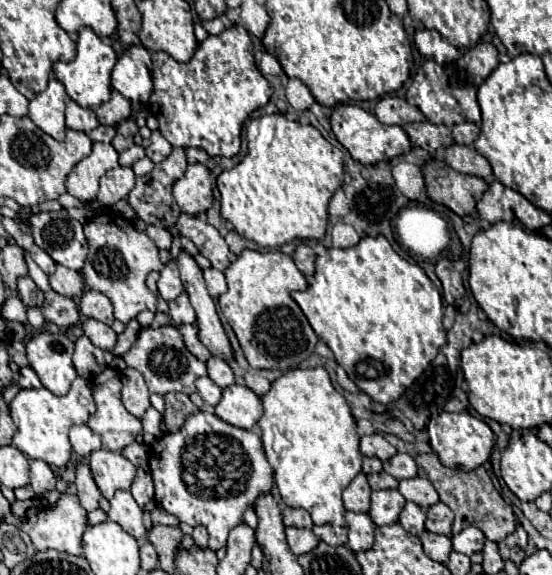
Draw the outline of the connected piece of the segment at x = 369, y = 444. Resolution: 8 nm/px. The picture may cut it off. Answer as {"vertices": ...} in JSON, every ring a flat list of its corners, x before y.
{"vertices":[[372,433,360,439,360,451,366,457,378,457,380,461,390,459,392,455,396,455,396,449,380,435,380,433]]}

